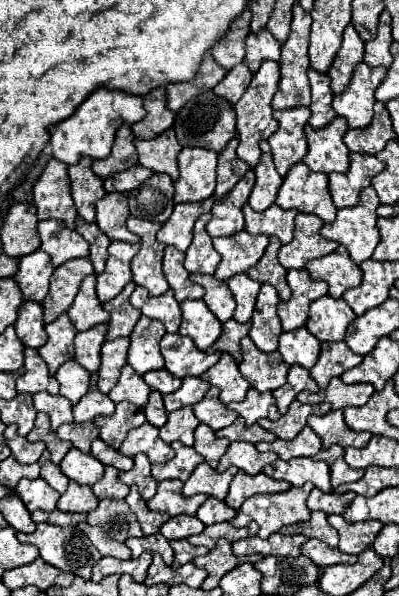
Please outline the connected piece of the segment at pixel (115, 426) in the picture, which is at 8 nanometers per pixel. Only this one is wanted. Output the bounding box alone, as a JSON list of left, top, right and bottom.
[95,402,147,450]

